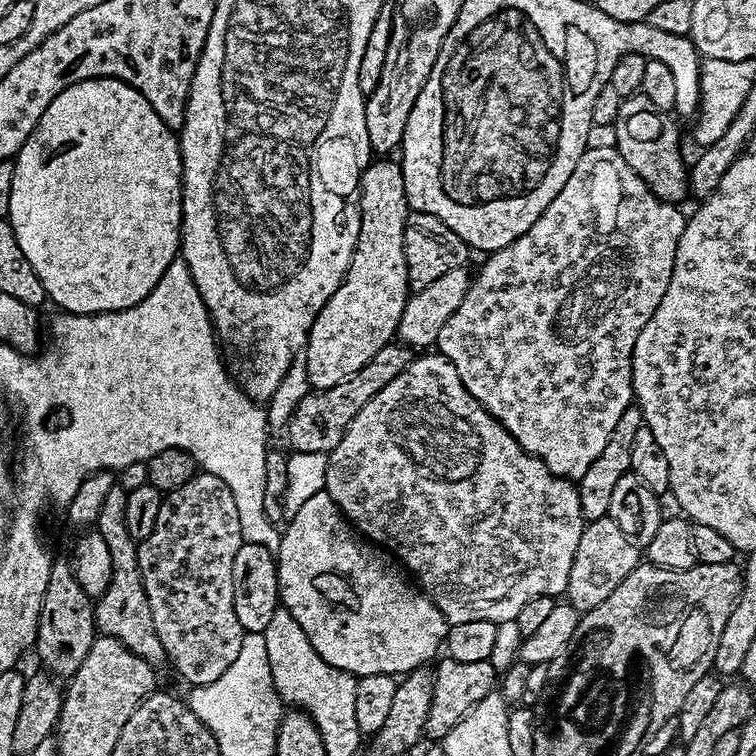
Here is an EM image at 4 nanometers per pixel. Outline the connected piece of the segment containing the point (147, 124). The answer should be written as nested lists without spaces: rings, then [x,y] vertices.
[[[83,80],[58,94],[50,106],[38,118],[38,126],[26,138],[20,151],[14,157],[14,187],[10,190],[10,210],[7,221],[12,225],[14,238],[18,238],[18,246],[22,246],[22,254],[26,254],[26,262],[34,266],[34,274],[44,287],[44,295],[49,301],[53,300],[57,309],[65,312],[74,312],[77,316],[93,316],[99,312],[117,312],[126,310],[154,286],[158,286],[158,278],[166,274],[166,266],[177,259],[180,251],[180,219],[182,218],[182,158],[180,157],[180,141],[177,133],[158,118],[154,106],[146,102],[146,98],[137,88],[131,88],[121,80]]]

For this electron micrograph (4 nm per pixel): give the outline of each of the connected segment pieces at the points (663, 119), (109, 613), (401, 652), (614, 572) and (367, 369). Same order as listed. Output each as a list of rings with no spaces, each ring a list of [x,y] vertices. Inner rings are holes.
[[[643,94],[623,97],[614,123],[617,130],[615,149],[626,158],[626,166],[646,182],[659,200],[679,205],[690,189],[686,160],[684,164],[684,156],[680,153],[680,132],[672,118],[669,113],[658,110],[658,106]]]
[[[113,486],[110,494],[106,494],[106,502],[102,502],[102,514],[98,514],[94,525],[95,531],[102,534],[106,547],[110,549],[110,586],[100,596],[95,597],[96,631],[99,635],[118,638],[126,650],[138,654],[147,664],[160,666],[166,657],[162,638],[158,638],[158,630],[154,630],[154,617],[150,614],[150,602],[146,598],[146,590],[142,586],[142,576],[138,570],[138,541],[130,538],[130,530],[126,530],[126,498],[125,488]]]
[[[327,490],[323,492],[319,492],[318,494],[314,494],[309,498],[305,504],[298,509],[298,514],[294,514],[290,519],[283,525],[282,535],[280,538],[280,551],[275,553],[276,558],[276,573],[278,574],[278,578],[280,579],[280,603],[281,605],[289,612],[292,616],[294,622],[298,622],[298,625],[302,628],[304,634],[306,634],[306,638],[309,639],[311,646],[313,646],[314,650],[318,652],[318,654],[322,654],[322,658],[326,658],[326,662],[330,662],[330,666],[337,667],[338,670],[346,670],[352,676],[357,678],[365,676],[366,674],[386,674],[387,676],[393,674],[407,674],[409,672],[413,672],[416,668],[425,667],[429,663],[428,659],[431,658],[432,655],[435,654],[436,651],[441,651],[442,645],[446,640],[446,621],[444,619],[444,615],[438,610],[438,606],[434,606],[434,602],[428,596],[425,596],[423,592],[420,591],[419,587],[405,573],[402,571],[401,565],[397,563],[395,559],[385,549],[375,545],[371,540],[360,535],[359,532],[356,531],[355,528],[352,527],[351,523],[346,519],[343,512],[341,512],[340,508],[334,502],[334,498],[330,498],[330,494]]]
[[[606,515],[585,523],[582,538],[578,538],[578,550],[574,554],[574,566],[570,566],[570,582],[566,593],[567,603],[573,604],[576,611],[583,614],[602,606],[618,586],[641,563],[642,552],[618,530],[618,525]]]
[[[393,342],[382,346],[382,350],[378,350],[378,354],[374,354],[374,358],[370,358],[370,362],[366,362],[358,374],[346,378],[346,382],[310,391],[298,403],[298,408],[289,419],[286,440],[293,444],[291,447],[297,452],[332,452],[338,442],[342,442],[342,434],[346,434],[350,422],[354,422],[358,410],[362,410],[362,406],[366,406],[374,394],[390,386],[390,382],[394,382],[394,378],[398,378],[398,374],[402,374],[404,367],[413,359],[413,349],[403,342]]]

